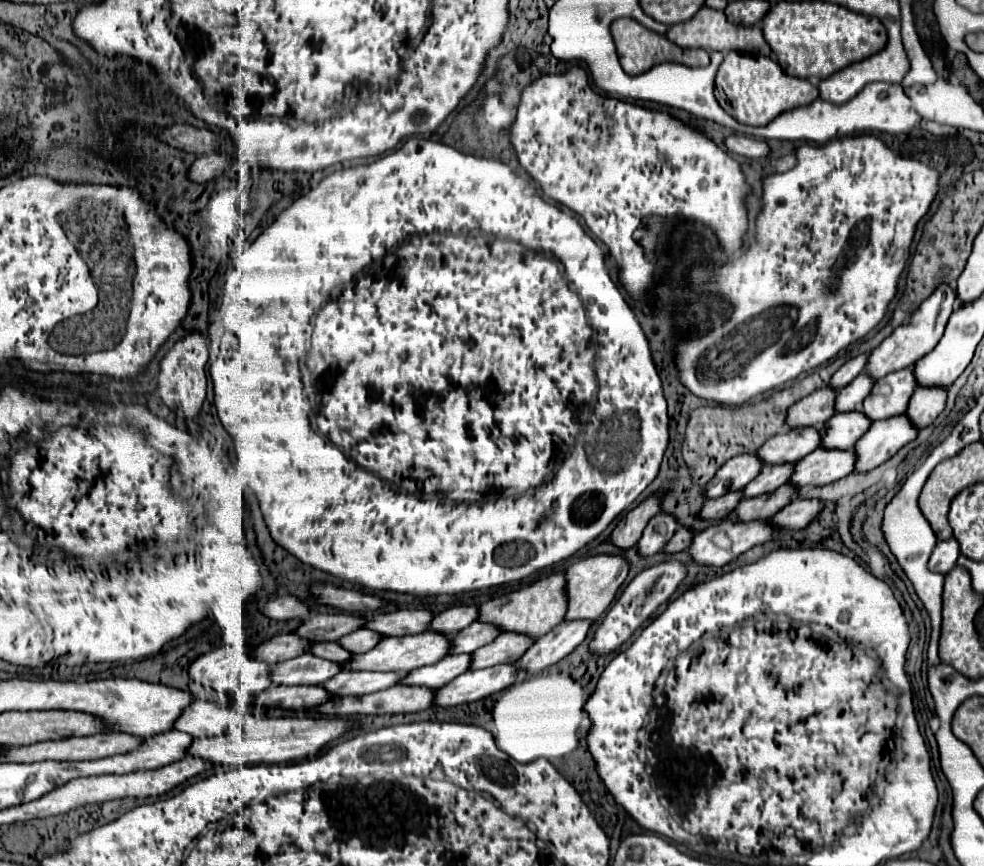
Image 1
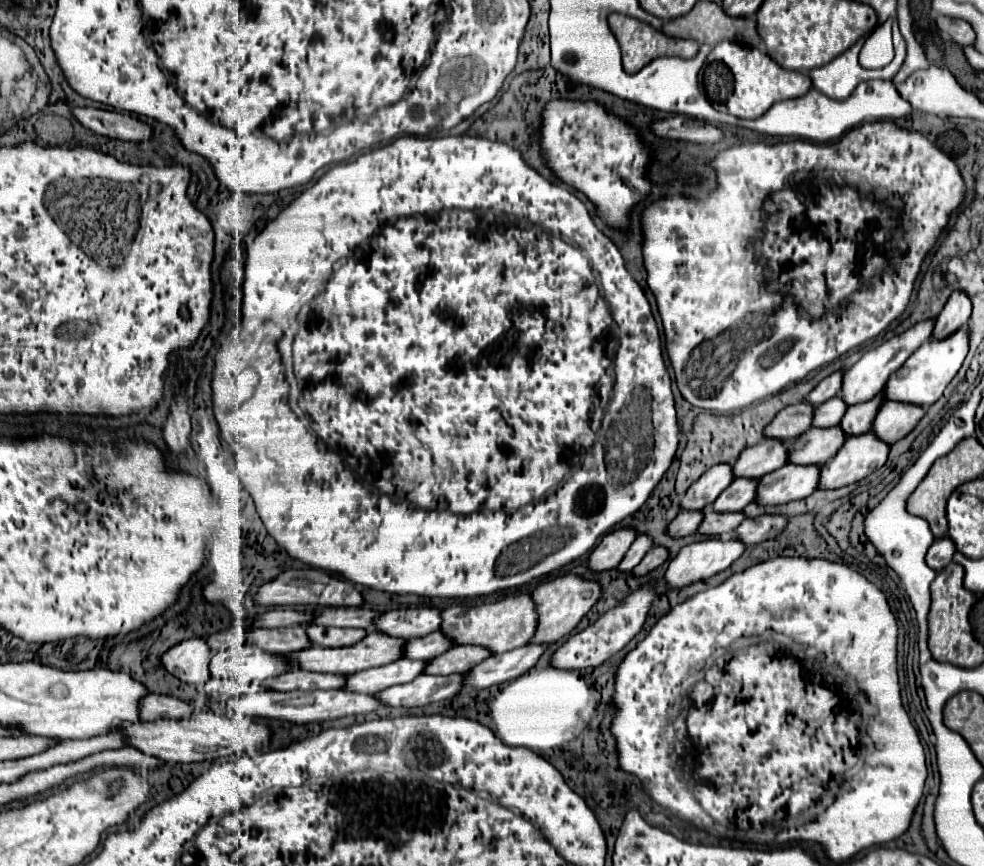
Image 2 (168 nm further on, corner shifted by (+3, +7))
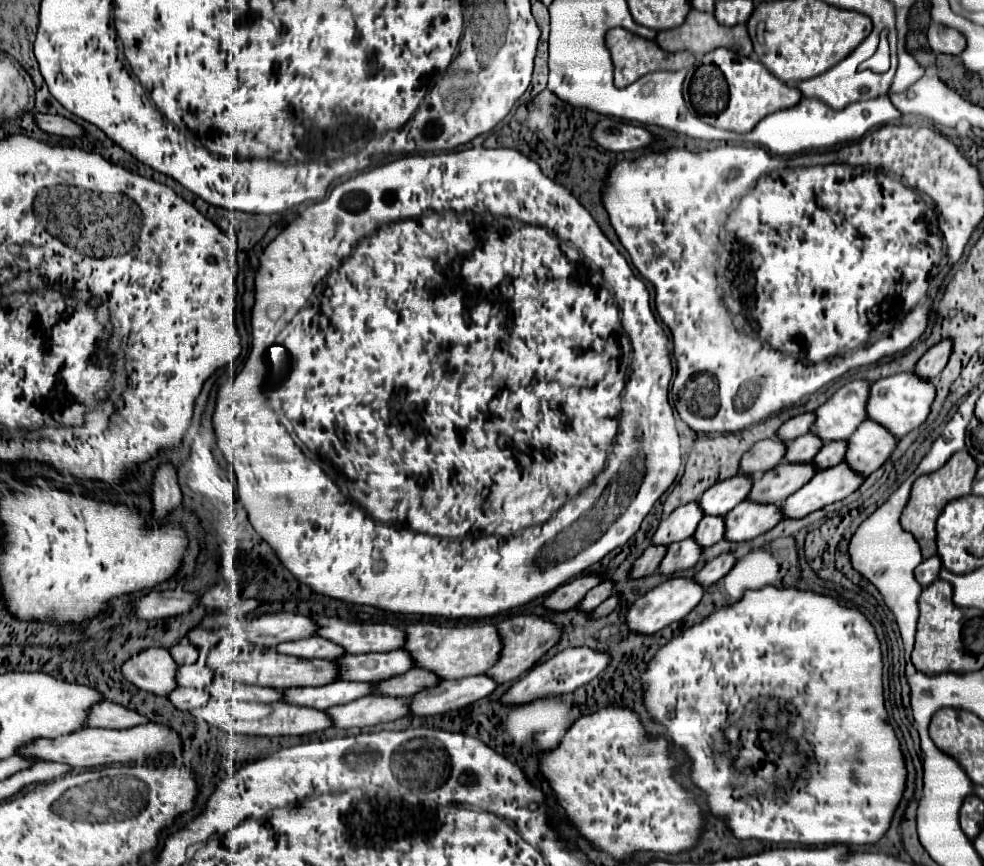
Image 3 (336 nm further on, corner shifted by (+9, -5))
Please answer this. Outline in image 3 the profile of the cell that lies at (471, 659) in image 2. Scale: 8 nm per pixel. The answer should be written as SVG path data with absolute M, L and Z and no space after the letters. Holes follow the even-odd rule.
M414 668L414 670L408 670L408 674L400 674L396 678L380 682L376 692L378 694L412 698L414 694L418 694L426 686L434 686L438 682L440 682L440 678L434 672L428 672L428 670L422 670L422 668Z

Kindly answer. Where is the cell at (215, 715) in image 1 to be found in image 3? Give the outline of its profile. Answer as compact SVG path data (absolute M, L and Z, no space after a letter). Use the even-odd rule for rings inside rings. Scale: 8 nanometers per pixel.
M100 702L96 704L96 708L90 710L90 718L88 718L88 726L98 726L98 728L116 728L116 730L124 730L124 728L134 728L140 724L146 724L148 718L128 710L122 704L114 704L114 702Z

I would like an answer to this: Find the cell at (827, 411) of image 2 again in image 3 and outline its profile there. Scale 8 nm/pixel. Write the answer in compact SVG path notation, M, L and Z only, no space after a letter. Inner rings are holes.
M810 430L794 440L788 442L788 454L786 454L786 460L790 462L808 462L808 458L814 458L822 446L822 438Z

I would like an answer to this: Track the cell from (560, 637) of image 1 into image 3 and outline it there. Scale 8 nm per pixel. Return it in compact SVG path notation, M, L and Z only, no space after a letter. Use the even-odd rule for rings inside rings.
M478 674L472 678L444 680L438 686L426 688L412 696L410 710L420 716L436 716L450 710L464 708L476 700L490 696L498 688L498 682L486 674Z

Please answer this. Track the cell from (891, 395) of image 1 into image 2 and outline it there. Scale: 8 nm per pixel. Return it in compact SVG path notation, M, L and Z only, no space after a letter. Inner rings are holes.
M878 394L870 402L850 406L840 422L842 430L846 430L846 436L858 436L858 434L864 434L866 430L870 430L870 424L874 422L874 416L882 402L884 402L884 396Z

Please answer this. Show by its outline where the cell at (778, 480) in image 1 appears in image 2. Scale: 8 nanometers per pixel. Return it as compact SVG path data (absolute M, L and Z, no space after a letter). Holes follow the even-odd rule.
M738 478L734 480L712 504L712 508L716 512L742 512L746 504L750 504L754 500L754 492L756 492L756 484L758 480L746 480L746 478Z

